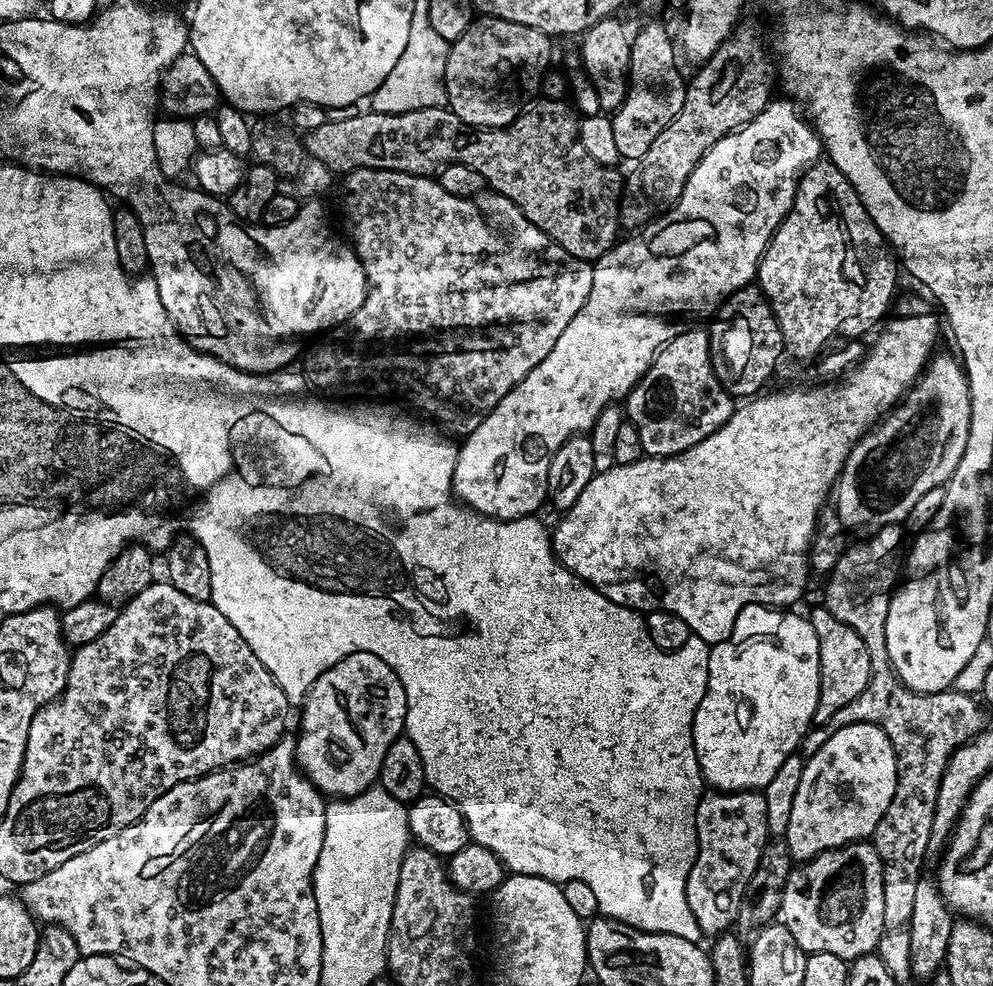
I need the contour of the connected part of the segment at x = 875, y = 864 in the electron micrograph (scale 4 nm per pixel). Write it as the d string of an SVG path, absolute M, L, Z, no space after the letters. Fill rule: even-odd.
M857 842L841 848L831 848L803 866L793 867L782 890L778 920L786 926L786 930L790 930L790 934L794 934L794 942L798 942L804 952L838 954L838 958L851 962L859 956L871 956L879 949L880 939L886 931L882 918L883 901L884 867L880 855L876 853L876 845Z

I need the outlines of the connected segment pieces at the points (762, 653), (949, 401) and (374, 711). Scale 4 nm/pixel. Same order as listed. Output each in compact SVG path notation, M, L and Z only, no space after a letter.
M768 610L764 620L769 626L765 632L752 632L747 636L743 630L732 633L729 639L711 645L708 649L708 681L706 682L706 694L702 694L702 702L698 702L698 710L694 714L692 723L692 737L694 738L694 750L698 758L700 775L704 777L705 785L711 786L717 792L751 792L763 790L778 774L778 766L786 762L799 749L804 740L804 735L813 727L816 719L816 707L818 706L818 690L820 689L820 659L818 658L818 634L814 634L814 626L807 615L799 616L796 610Z
M933 355L916 383L900 397L899 404L876 427L871 428L848 455L848 461L840 471L840 478L834 489L834 511L849 533L860 532L856 534L861 537L870 536L882 530L882 526L907 521L910 510L914 510L914 505L918 503L918 498L923 498L929 490L944 488L952 479L958 462L962 462L962 454L970 438L972 414L968 373L955 355L940 355Z
M355 652L346 658L342 658L334 666L330 666L330 670L326 670L314 682L314 686L308 689L308 697L305 698L300 716L300 736L295 737L296 742L296 762L302 769L308 781L311 782L316 789L328 798L347 798L362 794L365 790L373 787L380 779L380 771L382 770L382 758L386 758L386 750L390 750L390 742L394 742L404 732L404 719L406 718L406 690L402 690L402 682L398 682L398 674L394 674L394 670L390 666L386 666L386 662L382 662L382 658L378 658L378 654L370 654L369 652Z

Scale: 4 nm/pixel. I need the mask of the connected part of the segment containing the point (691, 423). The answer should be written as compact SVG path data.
M689 326L685 332L678 334L670 343L657 352L646 374L632 387L632 393L626 398L627 419L638 430L642 450L646 456L673 456L690 446L698 446L714 430L718 430L734 411L734 397L718 382L710 358L708 333L703 327Z

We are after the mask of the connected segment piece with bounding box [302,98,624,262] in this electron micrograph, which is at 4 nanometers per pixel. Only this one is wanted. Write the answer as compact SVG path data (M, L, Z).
M538 99L532 109L521 111L514 122L505 128L474 128L462 122L451 108L423 108L390 114L375 110L362 110L356 118L342 122L327 121L318 130L303 137L305 153L312 156L324 168L347 174L359 168L394 170L415 176L428 176L445 164L470 166L482 174L485 185L500 196L510 198L518 210L538 230L542 230L558 246L579 260L595 262L617 243L620 227L620 196L624 193L624 181L615 167L600 165L583 149L579 140L578 116L563 99Z

